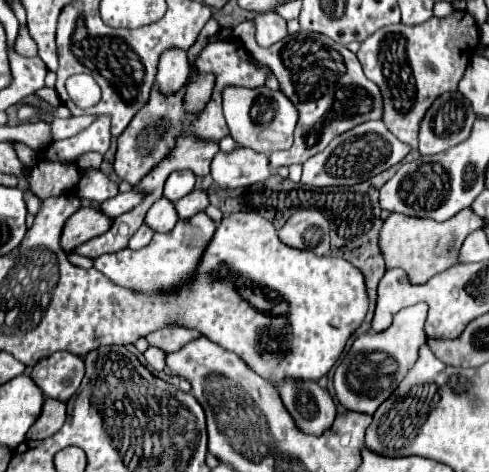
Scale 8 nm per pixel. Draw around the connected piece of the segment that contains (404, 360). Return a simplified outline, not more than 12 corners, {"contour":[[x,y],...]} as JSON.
{"contour":[[426,303],[364,333],[334,373],[346,409],[372,415],[426,343]]}

